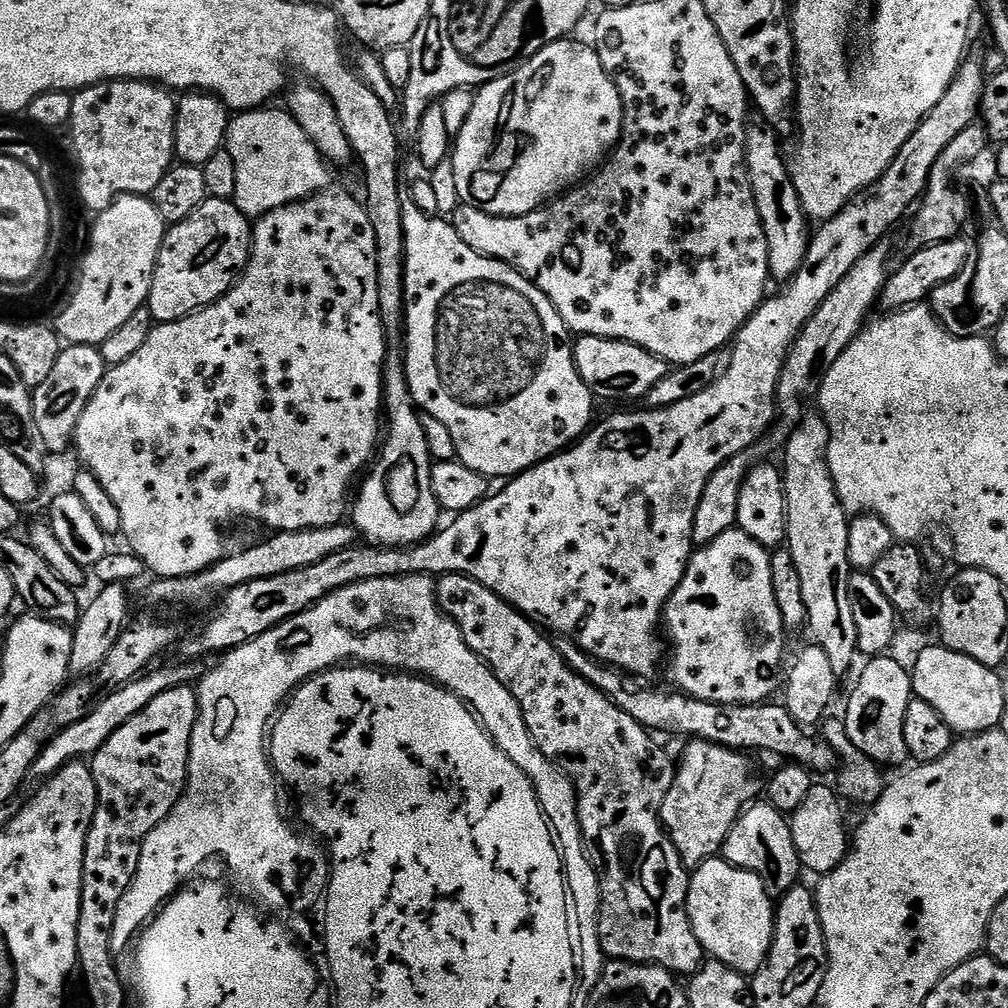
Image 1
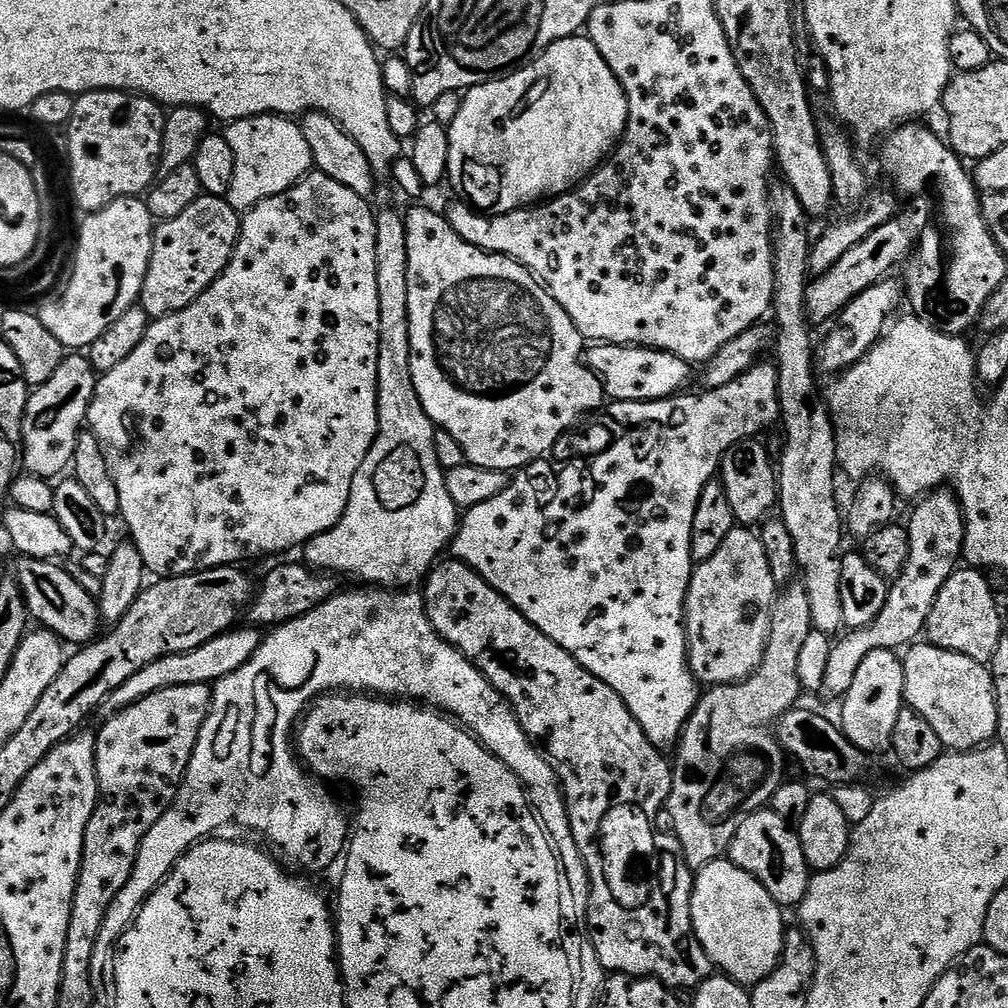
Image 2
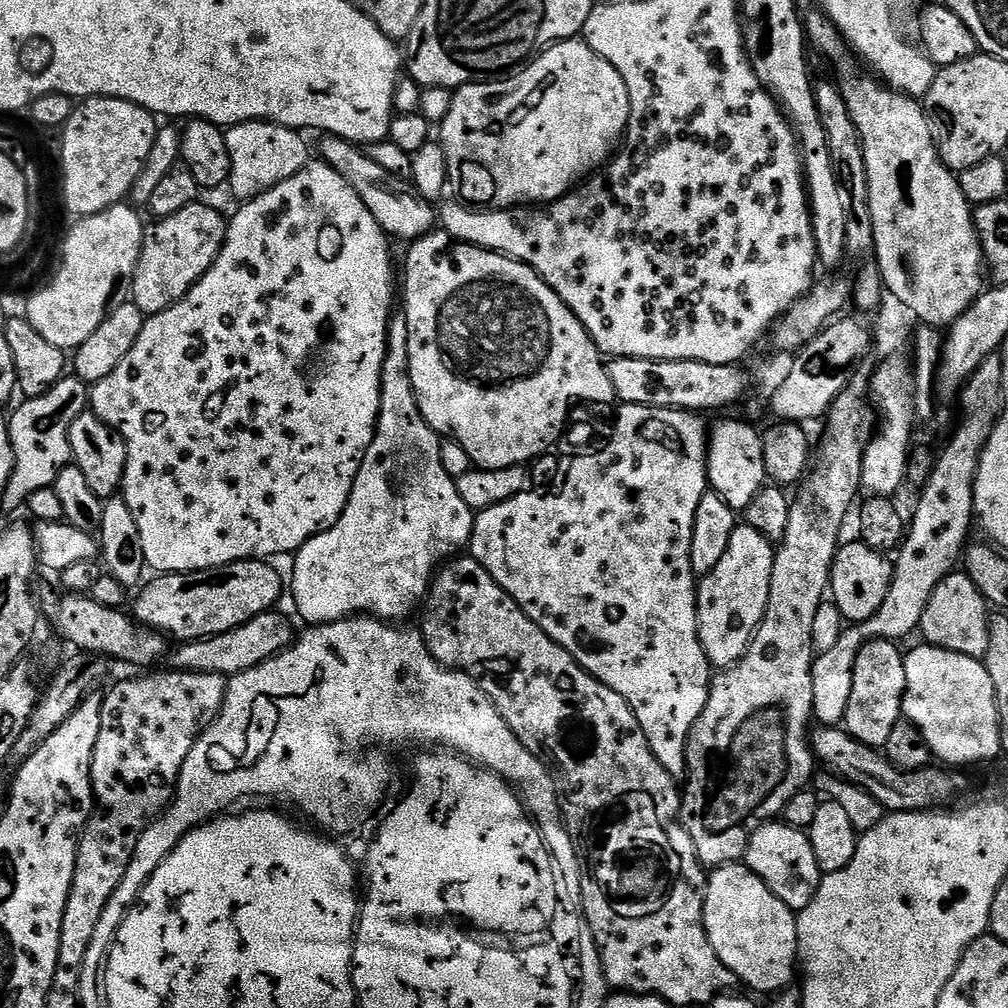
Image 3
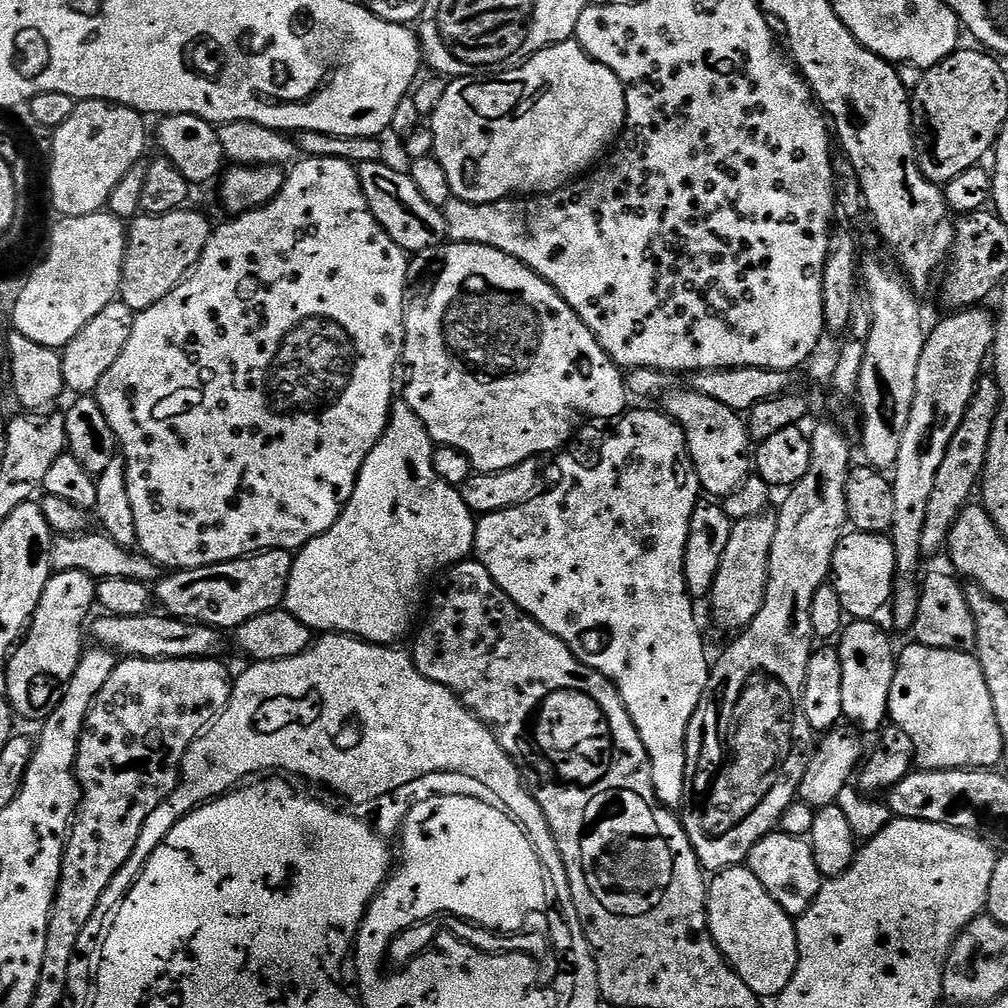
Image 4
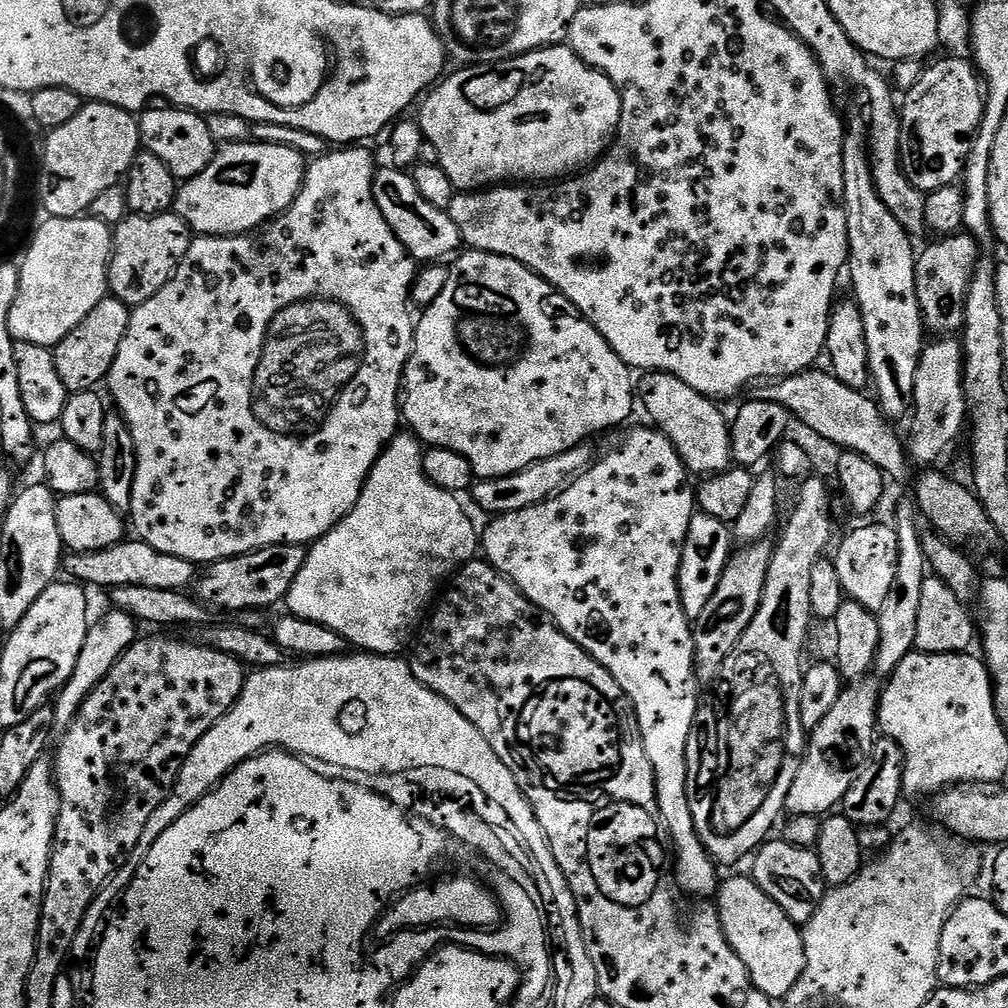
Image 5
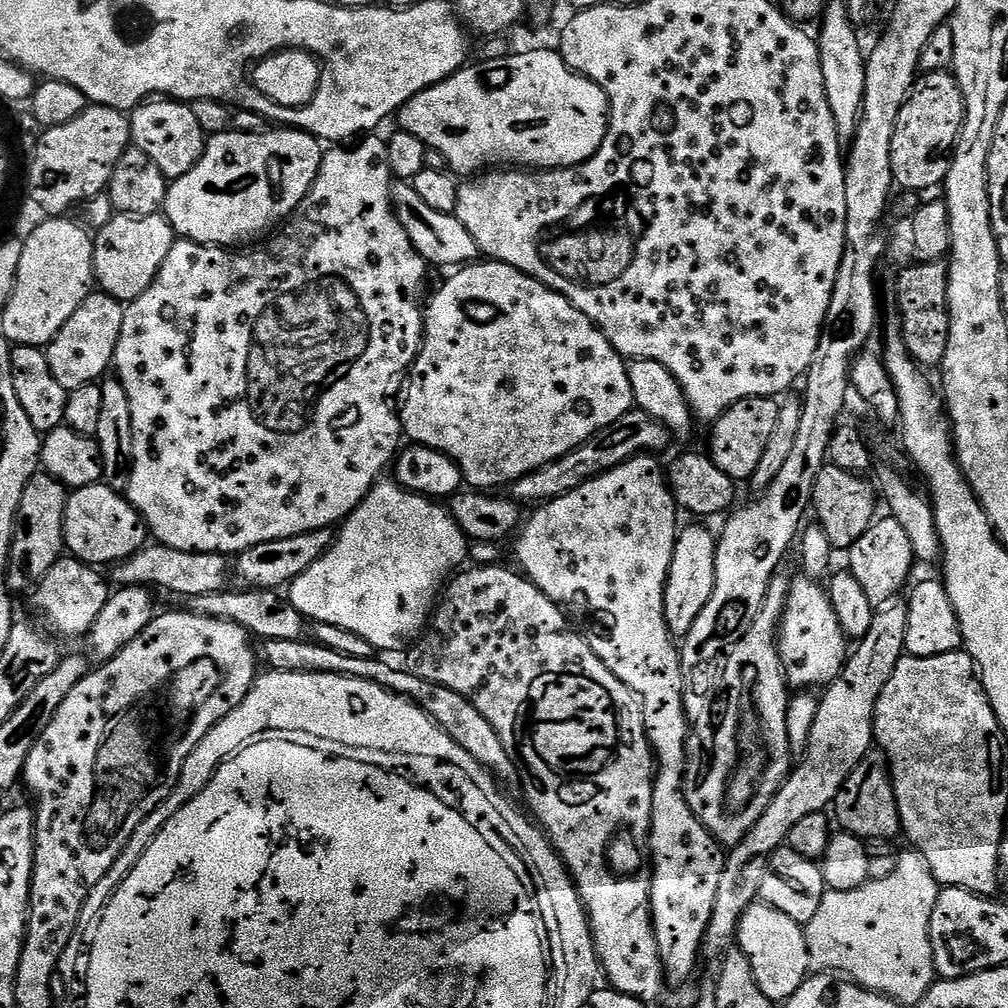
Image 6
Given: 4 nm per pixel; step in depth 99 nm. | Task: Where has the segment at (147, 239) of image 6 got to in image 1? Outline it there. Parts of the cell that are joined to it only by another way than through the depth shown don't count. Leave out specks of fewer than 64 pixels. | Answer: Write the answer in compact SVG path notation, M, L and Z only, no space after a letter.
M209 198L182 222L171 225L164 233L164 241L158 254L158 262L154 270L154 278L150 286L147 308L156 324L178 322L190 314L209 308L217 300L221 300L248 265L252 254L252 230L254 224L237 208L232 200L214 200Z

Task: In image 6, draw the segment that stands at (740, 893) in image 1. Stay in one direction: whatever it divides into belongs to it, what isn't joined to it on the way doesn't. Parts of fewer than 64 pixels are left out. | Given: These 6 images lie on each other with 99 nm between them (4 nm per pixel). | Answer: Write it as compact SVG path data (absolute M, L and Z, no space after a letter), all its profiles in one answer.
M766 903L751 904L746 910L740 923L738 948L750 962L762 994L766 994L766 998L771 1000L783 1002L790 999L810 975L808 943L804 937L804 928Z

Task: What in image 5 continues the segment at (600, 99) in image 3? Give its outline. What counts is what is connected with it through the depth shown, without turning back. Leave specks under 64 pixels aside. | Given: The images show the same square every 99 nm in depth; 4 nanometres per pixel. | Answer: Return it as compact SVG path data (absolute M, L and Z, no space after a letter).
M571 46L542 47L536 51L527 52L521 56L514 56L511 59L501 60L500 63L474 64L464 66L456 72L445 75L423 97L419 105L420 116L418 123L424 131L424 139L438 148L438 158L440 168L446 170L446 178L455 186L457 193L475 193L487 190L493 186L503 185L505 182L556 182L569 174L579 173L589 166L597 163L603 153L607 152L613 143L616 135L616 128L620 124L620 95L610 78L602 74L597 68L591 68Z

